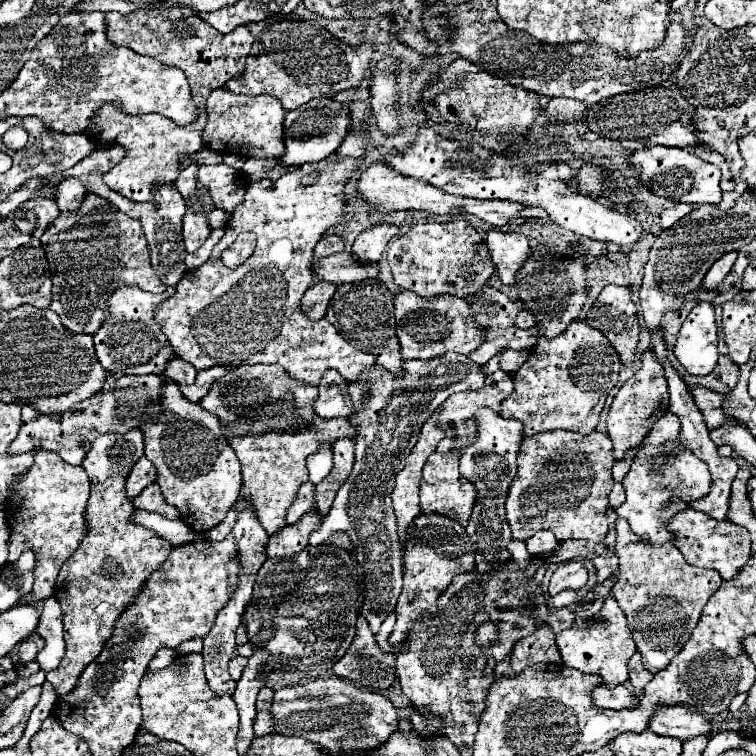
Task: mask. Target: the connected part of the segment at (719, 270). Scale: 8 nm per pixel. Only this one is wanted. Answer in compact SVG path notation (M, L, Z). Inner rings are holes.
M727 252L727 254L723 254L723 258L719 258L719 260L709 268L709 272L705 274L701 286L703 286L705 290L715 290L715 288L723 282L723 278L729 274L729 270L731 270L731 266L733 266L735 260L737 260L737 252Z

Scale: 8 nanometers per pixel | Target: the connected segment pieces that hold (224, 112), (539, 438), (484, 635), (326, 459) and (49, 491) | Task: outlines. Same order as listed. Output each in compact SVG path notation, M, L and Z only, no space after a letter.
M219 88L207 96L207 124L201 130L203 144L219 154L237 154L241 158L277 158L283 154L283 118L285 110L279 100L273 96L245 96L233 94L225 88Z
M555 430L555 432L541 432L531 438L523 438L517 454L517 474L509 486L509 494L505 502L507 522L511 526L513 538L527 540L539 530L549 528L555 532L557 540L583 538L591 542L601 542L607 534L605 508L607 508L607 494L613 488L613 476L611 476L613 462L615 460L611 456L611 440L607 438L607 434L601 432L591 432L583 436L579 432Z
M485 622L477 628L477 644L479 646L489 646L495 638L495 626L491 626L491 622Z
M331 448L327 450L319 450L319 454L313 454L311 458L307 458L307 470L309 470L309 482L317 484L321 482L329 472L331 472Z
M37 450L33 452L35 462L27 472L27 478L15 486L15 494L7 504L7 524L11 528L9 562L15 562L21 550L33 548L37 554L35 566L35 586L25 602L33 604L37 600L49 598L55 590L55 578L67 558L79 548L79 542L87 534L87 500L91 490L91 480L83 466L71 466L59 454Z

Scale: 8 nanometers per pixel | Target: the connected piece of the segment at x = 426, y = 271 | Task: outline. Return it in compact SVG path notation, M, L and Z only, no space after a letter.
M467 220L411 226L407 232L391 240L387 248L387 262L395 284L419 296L453 294L467 298L477 294L495 274L487 242Z

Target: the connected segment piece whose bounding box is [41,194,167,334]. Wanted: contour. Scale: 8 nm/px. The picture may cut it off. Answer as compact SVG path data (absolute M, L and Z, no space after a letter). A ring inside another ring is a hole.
M87 194L85 214L91 214L95 206L105 204L105 216L57 216L47 228L41 242L53 274L53 302L51 310L61 318L63 326L71 332L95 334L107 318L107 300L123 286L137 286L145 292L163 292L167 286L157 278L151 268L147 242L139 222L127 218L111 202ZM109 212L109 216L107 216ZM111 238L111 246L49 246L55 242Z

